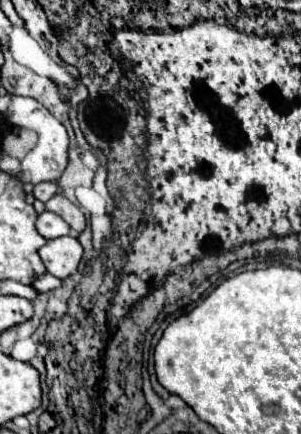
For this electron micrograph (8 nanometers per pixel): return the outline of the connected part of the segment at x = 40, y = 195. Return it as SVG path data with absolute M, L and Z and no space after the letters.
M39 182L39 184L35 184L35 188L33 188L35 198L41 200L41 202L47 202L47 200L49 200L51 196L55 196L57 192L59 192L57 182Z

